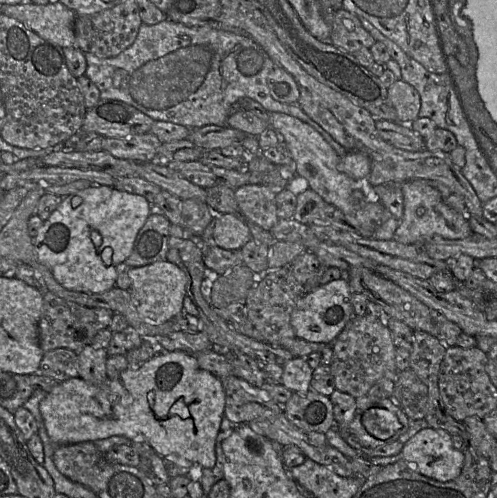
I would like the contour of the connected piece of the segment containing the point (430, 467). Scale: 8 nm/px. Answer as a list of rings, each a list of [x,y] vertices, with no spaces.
[[[443,429],[420,430],[399,454],[410,468],[440,482],[456,479],[464,464],[464,453],[454,447],[452,435]]]

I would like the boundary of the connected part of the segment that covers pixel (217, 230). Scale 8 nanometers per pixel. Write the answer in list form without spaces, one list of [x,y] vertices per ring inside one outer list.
[[[217,214],[212,235],[212,244],[224,250],[240,250],[252,239],[246,222],[233,214]]]

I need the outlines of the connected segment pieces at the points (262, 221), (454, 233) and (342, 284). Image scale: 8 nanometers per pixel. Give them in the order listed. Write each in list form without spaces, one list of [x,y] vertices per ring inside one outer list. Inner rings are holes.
[[[249,184],[239,187],[235,190],[235,200],[239,207],[241,215],[248,221],[253,222],[266,231],[271,229],[278,222],[276,207],[276,191],[281,189],[273,189],[261,184]]]
[[[409,180],[400,184],[403,196],[403,215],[400,219],[394,234],[394,240],[401,244],[423,244],[433,237],[440,237],[446,240],[463,239],[473,232],[467,220],[467,216],[460,214],[446,205],[440,193],[433,187],[427,185],[426,181],[432,180]]]
[[[339,279],[303,294],[291,315],[291,326],[296,338],[331,345],[343,328],[356,316],[351,303],[352,293],[349,283]]]

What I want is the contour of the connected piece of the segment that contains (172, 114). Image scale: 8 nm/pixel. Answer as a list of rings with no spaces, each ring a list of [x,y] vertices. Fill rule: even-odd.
[[[165,19],[155,25],[142,23],[134,43],[115,57],[101,58],[89,52],[84,54],[87,62],[85,75],[98,87],[101,99],[125,102],[154,121],[170,122],[190,130],[208,125],[227,126],[231,105],[242,98],[250,98],[269,112],[284,113],[307,123],[321,134],[339,156],[344,156],[347,152],[328,132],[306,115],[299,105],[284,104],[273,99],[267,86],[267,77],[275,64],[262,47],[246,36]]]

